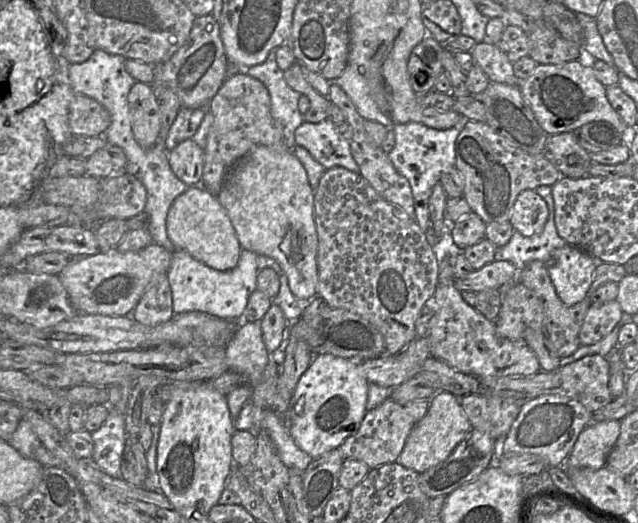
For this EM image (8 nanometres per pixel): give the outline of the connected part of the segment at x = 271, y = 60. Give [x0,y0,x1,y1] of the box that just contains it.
[244,50,304,154]

